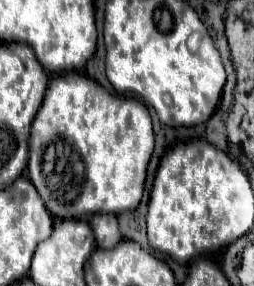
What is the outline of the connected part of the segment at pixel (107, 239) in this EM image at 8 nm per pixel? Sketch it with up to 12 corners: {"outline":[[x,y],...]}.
{"outline":[[115,214],[91,216],[99,248],[111,248],[121,232]]}

